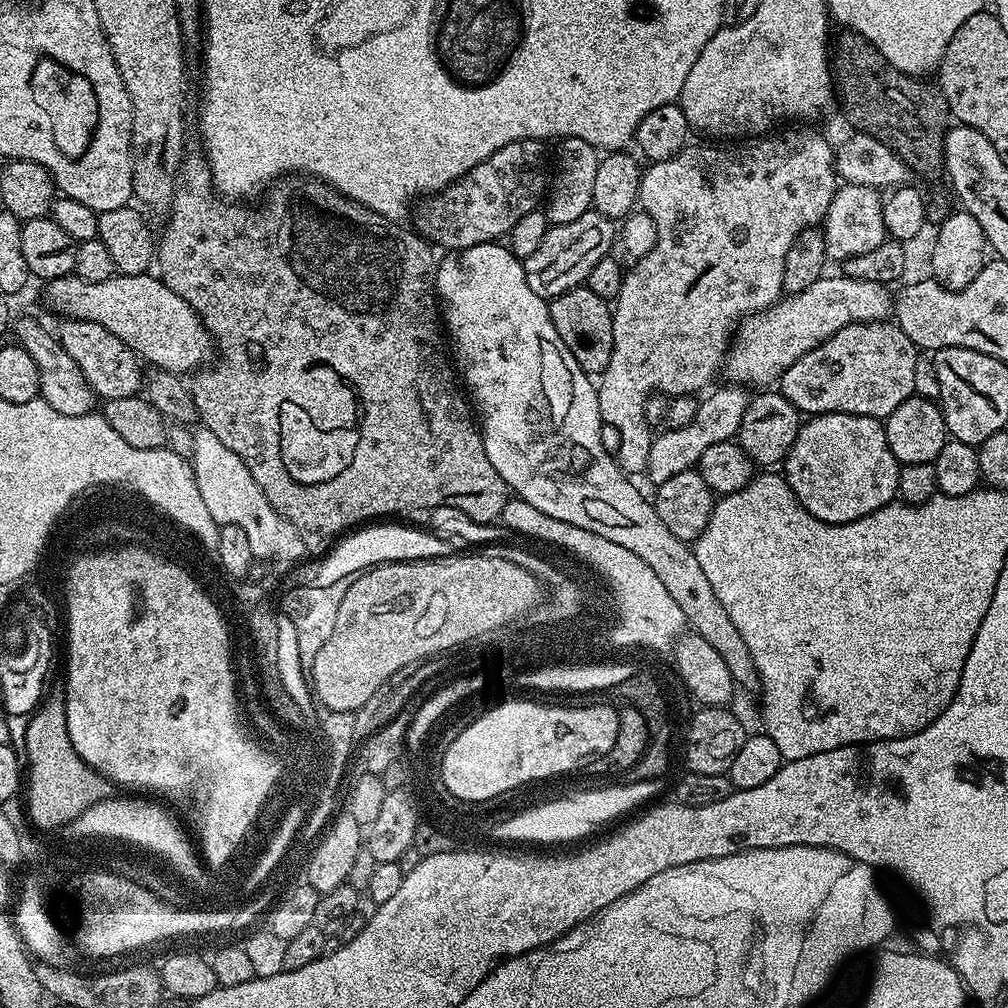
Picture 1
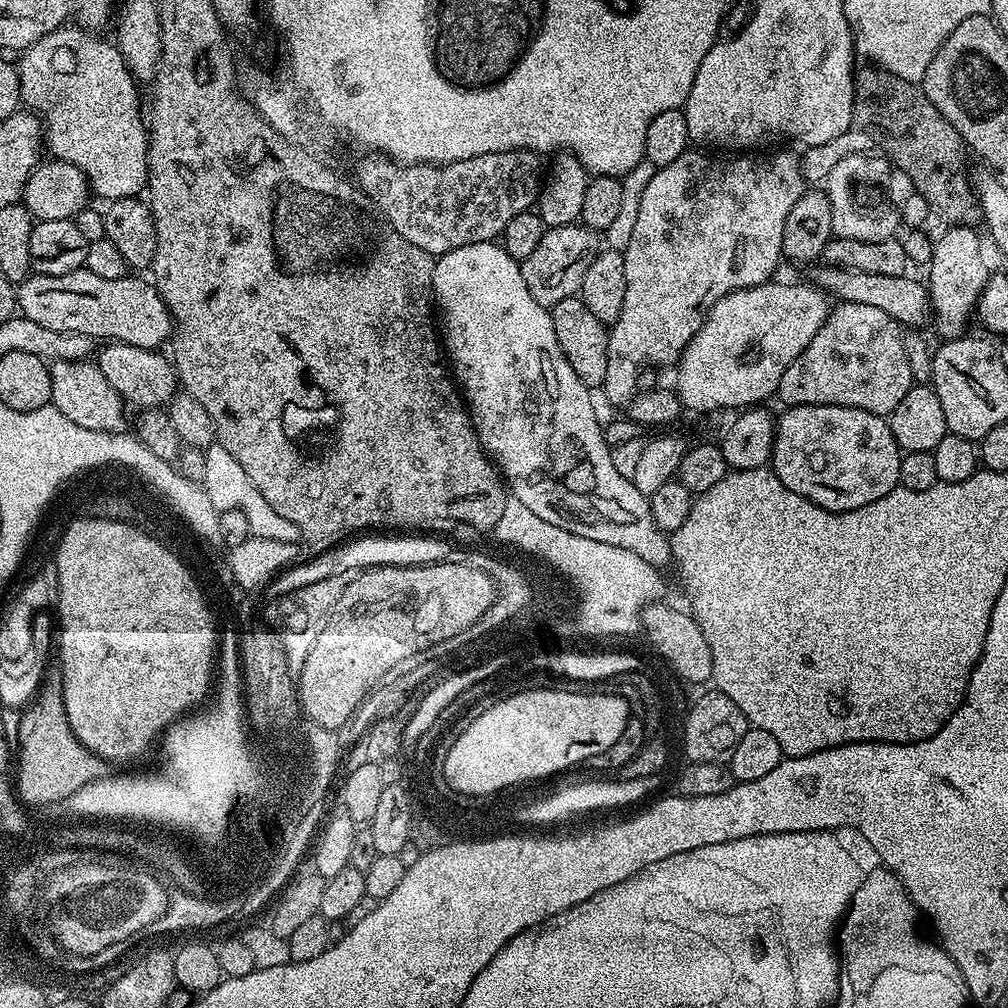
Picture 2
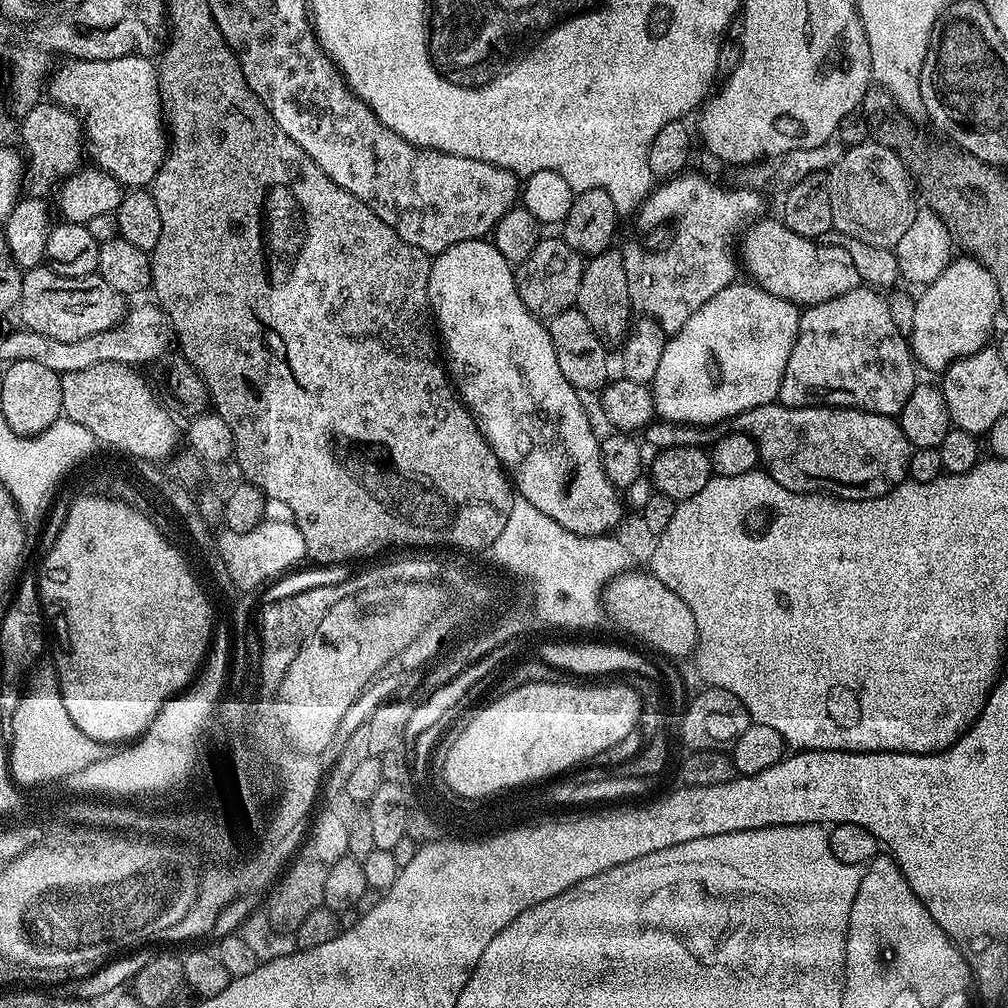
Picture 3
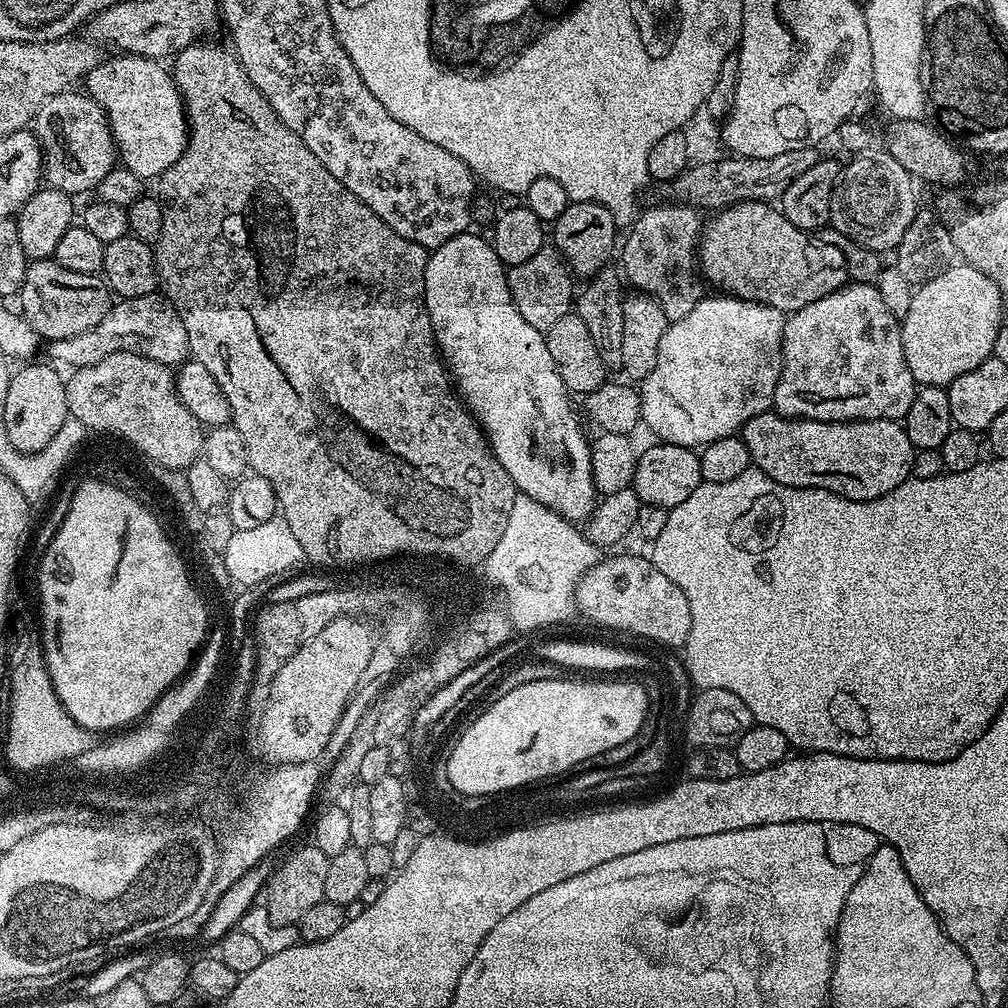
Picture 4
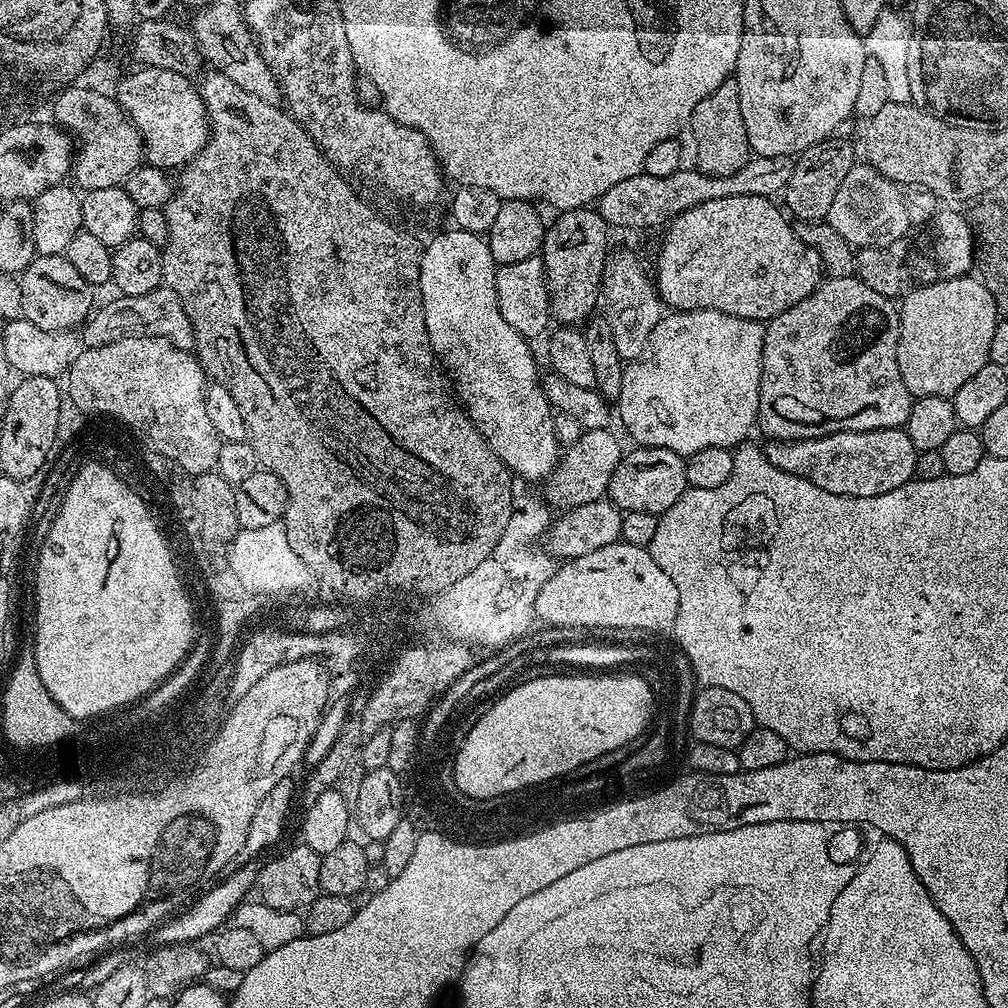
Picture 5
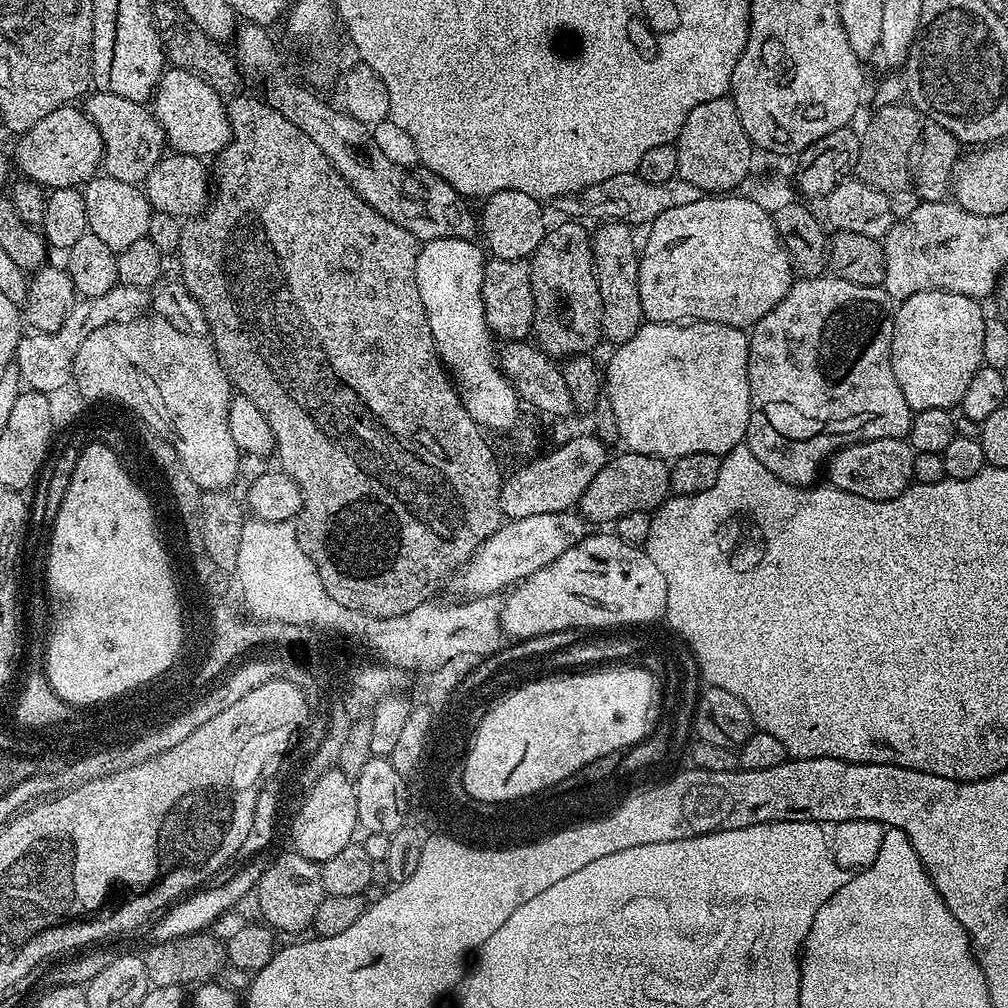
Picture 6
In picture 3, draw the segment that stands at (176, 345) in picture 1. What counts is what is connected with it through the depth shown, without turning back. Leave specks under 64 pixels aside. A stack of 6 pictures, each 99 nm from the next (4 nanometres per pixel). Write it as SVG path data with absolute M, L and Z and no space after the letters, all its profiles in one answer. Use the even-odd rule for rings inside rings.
M41 266L24 272L18 313L24 323L21 325L29 332L46 334L46 338L54 338L58 342L78 342L120 323L126 315L124 303L124 293L114 290L114 286L98 274L60 276L47 266Z

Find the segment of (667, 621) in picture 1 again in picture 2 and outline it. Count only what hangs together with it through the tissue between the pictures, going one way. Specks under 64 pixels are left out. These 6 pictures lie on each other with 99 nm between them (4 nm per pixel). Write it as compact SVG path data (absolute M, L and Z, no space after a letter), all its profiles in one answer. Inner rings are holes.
M509 495L502 516L492 532L511 549L524 546L528 550L536 550L538 554L558 564L562 570L566 570L568 574L572 574L572 578L580 582L580 586L584 588L584 602L580 616L586 632L594 634L620 632L635 635L641 629L645 605L657 603L665 597L661 576L663 573L643 561L638 554L553 526L550 522L539 518L538 514L531 513L514 495Z

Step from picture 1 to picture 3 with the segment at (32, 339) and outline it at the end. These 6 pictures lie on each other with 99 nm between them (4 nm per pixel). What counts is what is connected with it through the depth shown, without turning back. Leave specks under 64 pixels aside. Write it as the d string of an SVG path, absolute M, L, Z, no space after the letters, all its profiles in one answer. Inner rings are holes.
M102 362L98 366L90 366L90 370L63 373L60 378L62 412L67 419L73 420L78 426L86 426L86 430L90 430L90 434L94 434L101 445L109 444L120 452L129 452L128 456L137 460L160 462L163 456L171 457L177 447L176 424L168 417L169 409L167 407L164 409L152 397L151 390L136 372L139 371L131 364Z

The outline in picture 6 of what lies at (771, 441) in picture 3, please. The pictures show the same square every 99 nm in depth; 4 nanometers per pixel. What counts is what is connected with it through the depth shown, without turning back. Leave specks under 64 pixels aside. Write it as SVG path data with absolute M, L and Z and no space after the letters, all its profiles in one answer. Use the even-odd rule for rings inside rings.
M899 436L890 438L874 438L873 440L863 440L857 444L848 444L845 448L840 448L826 461L826 476L830 479L831 487L838 490L846 490L850 494L858 494L858 498L867 500L893 500L902 495L905 490L911 488L914 481L914 458L916 453L913 452L911 444L907 439Z

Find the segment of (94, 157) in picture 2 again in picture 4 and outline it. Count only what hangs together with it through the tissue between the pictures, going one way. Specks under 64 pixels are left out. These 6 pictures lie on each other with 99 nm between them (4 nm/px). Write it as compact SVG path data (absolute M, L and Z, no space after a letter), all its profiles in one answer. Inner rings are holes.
M116 54L90 70L86 77L87 95L91 96L104 108L108 116L108 125L112 127L112 141L116 143L118 160L123 167L130 169L141 181L155 181L178 158L182 158L188 144L188 117L184 114L184 100L172 80L171 71L159 60L147 60L145 56Z

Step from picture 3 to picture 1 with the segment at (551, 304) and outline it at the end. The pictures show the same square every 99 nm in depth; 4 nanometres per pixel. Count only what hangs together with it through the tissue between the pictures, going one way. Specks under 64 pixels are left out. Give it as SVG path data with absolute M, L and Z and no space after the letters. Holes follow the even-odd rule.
M594 210L582 214L574 222L551 225L538 250L534 250L534 254L523 257L522 260L526 282L530 282L530 290L549 301L566 290L581 287L599 260L613 251L611 248L614 248L617 236L617 225Z

